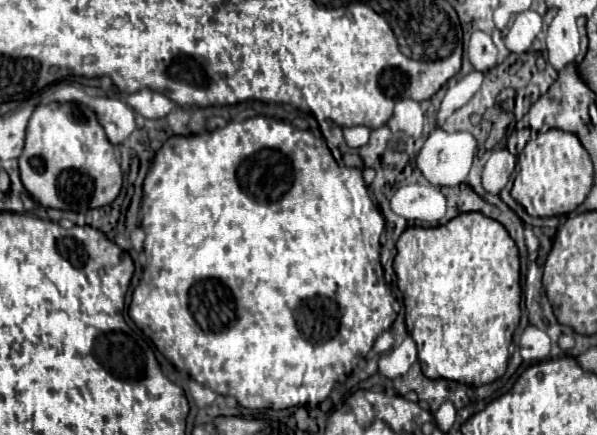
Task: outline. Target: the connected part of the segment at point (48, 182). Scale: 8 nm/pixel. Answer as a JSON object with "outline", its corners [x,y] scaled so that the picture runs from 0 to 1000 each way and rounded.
{"outline":[[[134,237],[64,241],[47,278],[44,333],[30,370],[34,370],[34,411],[44,439],[74,476],[144,490],[147,480],[188,467],[204,434],[204,393],[194,366],[194,338],[181,324],[174,292],[161,274],[161,260]]]}

